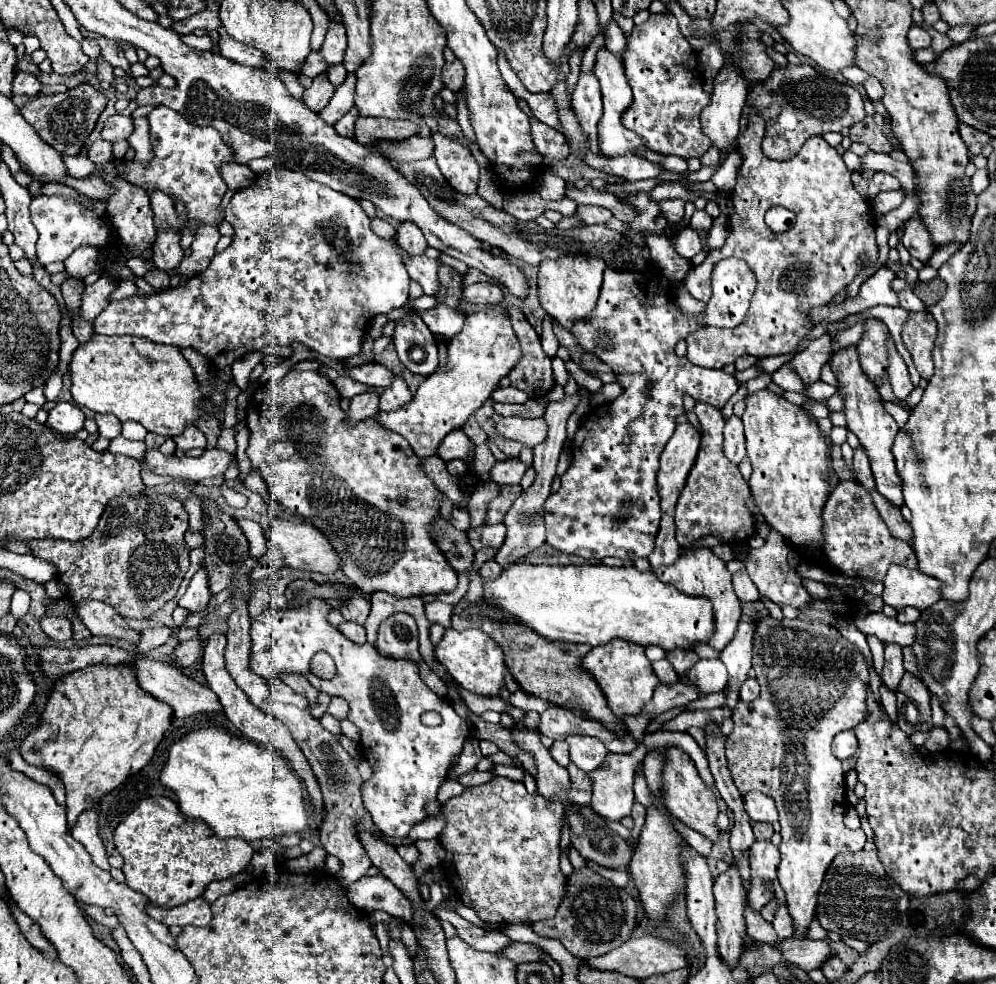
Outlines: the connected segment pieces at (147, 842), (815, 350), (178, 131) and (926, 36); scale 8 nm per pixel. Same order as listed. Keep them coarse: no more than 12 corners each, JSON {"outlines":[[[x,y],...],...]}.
{"outlines":[[[166,796],[116,826],[126,884],[164,908],[244,872],[220,840]],[[832,338],[812,340],[790,360],[804,384],[820,378],[828,362]],[[158,106],[154,158],[126,180],[184,200],[188,218],[220,222],[232,150],[214,128]],[[912,26],[908,42],[914,50],[928,48],[932,36],[922,26]]]}

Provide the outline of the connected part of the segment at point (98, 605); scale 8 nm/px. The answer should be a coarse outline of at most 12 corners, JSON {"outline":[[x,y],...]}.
{"outline":[[98,600],[80,604],[78,618],[94,636],[140,642],[116,610]]}

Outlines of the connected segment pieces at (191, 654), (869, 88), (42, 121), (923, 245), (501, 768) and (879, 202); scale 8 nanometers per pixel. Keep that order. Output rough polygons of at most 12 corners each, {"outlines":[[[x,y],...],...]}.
{"outlines":[[[202,636],[180,642],[174,650],[176,664],[192,666],[202,656]],[[876,78],[864,82],[864,90],[870,100],[884,96],[882,84]],[[90,84],[40,96],[20,114],[58,152],[78,156],[106,106]],[[920,218],[906,222],[902,244],[928,262],[936,250]],[[496,764],[491,773],[522,782],[523,771],[509,765]],[[906,190],[882,192],[874,198],[878,214],[898,208]]]}

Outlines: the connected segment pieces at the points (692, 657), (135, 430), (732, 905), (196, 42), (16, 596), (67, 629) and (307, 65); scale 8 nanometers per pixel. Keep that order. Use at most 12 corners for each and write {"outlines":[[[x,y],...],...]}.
{"outlines":[[[694,650],[666,652],[678,676],[700,660]],[[138,422],[122,424],[122,436],[144,440],[148,434]],[[718,860],[718,952],[734,966],[746,948],[746,888]],[[182,36],[182,40],[198,50],[212,50],[210,36]],[[16,590],[12,596],[10,612],[16,620],[30,607],[28,592]],[[46,616],[40,626],[52,640],[72,638],[68,618]],[[312,52],[302,62],[300,72],[314,78],[326,72],[322,54]]]}

